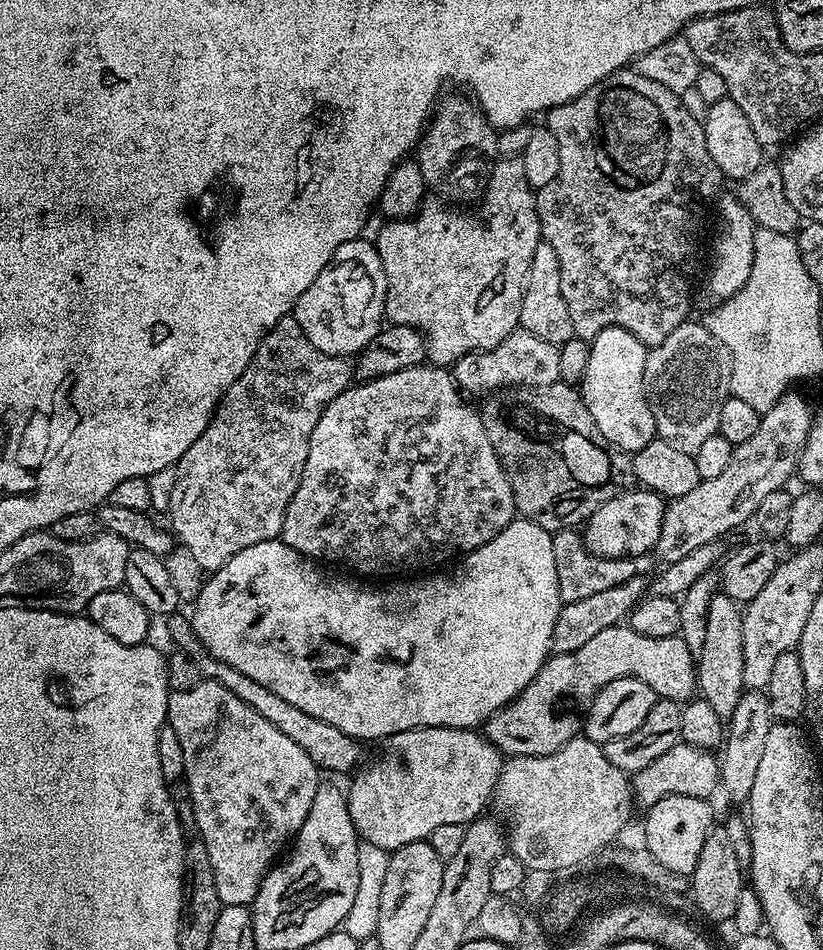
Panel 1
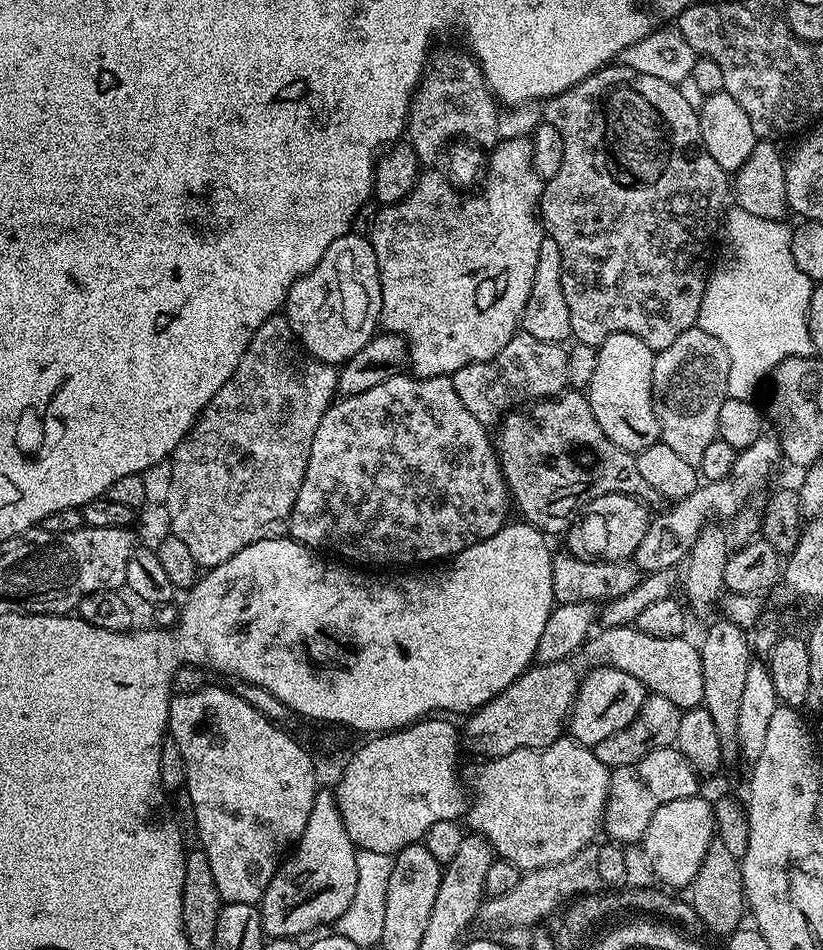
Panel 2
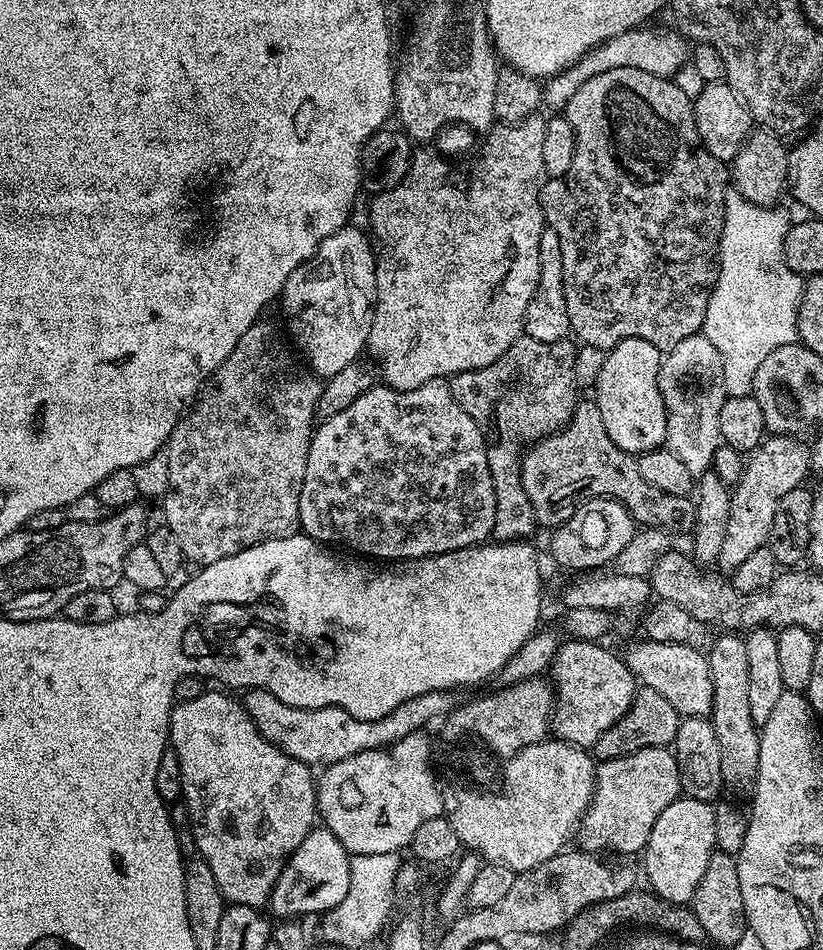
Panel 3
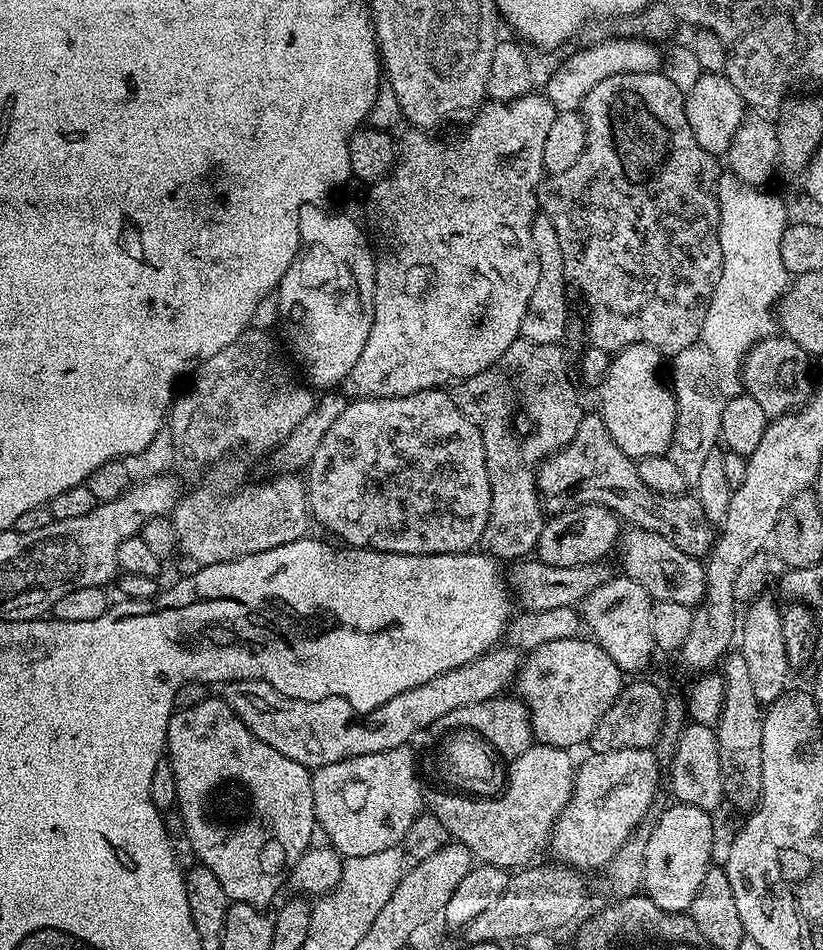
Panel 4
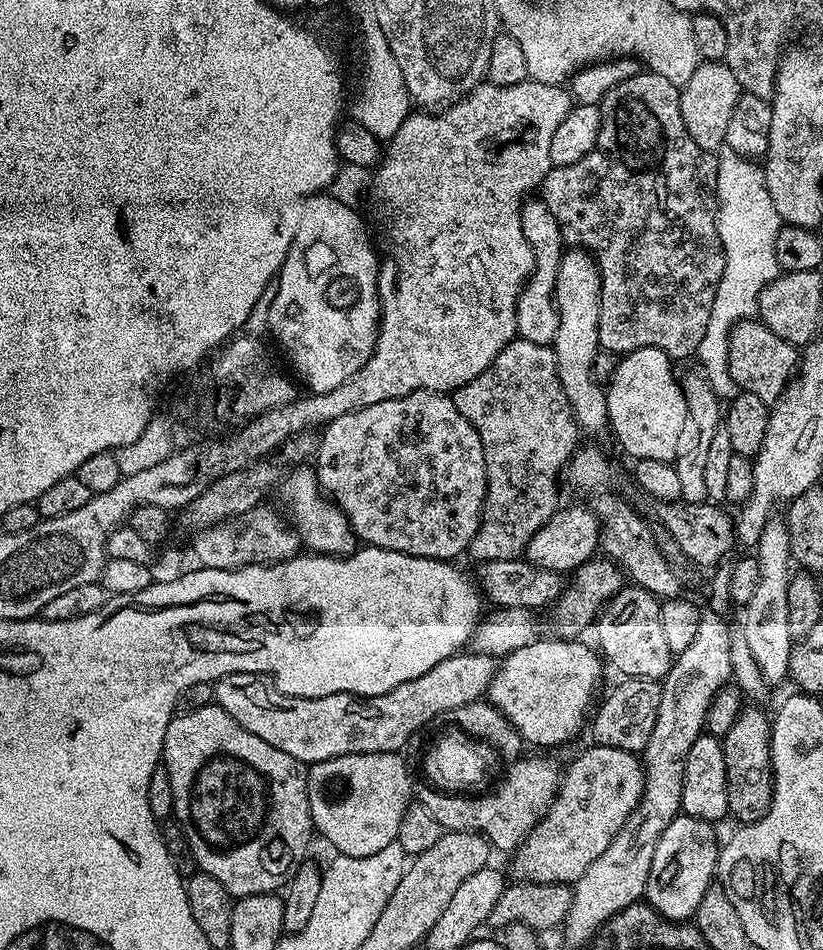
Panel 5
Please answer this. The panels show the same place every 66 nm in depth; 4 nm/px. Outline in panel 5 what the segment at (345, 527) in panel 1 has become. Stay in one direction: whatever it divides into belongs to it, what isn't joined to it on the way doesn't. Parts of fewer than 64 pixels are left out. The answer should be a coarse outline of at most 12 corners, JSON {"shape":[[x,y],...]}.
{"shape":[[442,392],[325,424],[314,471],[357,541],[464,556],[482,438]]}

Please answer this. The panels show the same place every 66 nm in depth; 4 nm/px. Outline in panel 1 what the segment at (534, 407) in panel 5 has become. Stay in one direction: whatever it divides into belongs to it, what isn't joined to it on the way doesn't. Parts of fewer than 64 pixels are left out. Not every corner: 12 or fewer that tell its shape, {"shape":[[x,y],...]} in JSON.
{"shape":[[517,327],[458,358],[461,392],[557,383],[557,345]]}

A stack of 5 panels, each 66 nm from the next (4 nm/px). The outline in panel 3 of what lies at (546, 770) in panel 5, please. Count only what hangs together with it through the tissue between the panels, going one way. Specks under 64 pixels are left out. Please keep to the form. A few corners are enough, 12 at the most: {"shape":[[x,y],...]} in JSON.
{"shape":[[549,738],[451,805],[461,845],[525,872],[565,851],[593,757]]}

